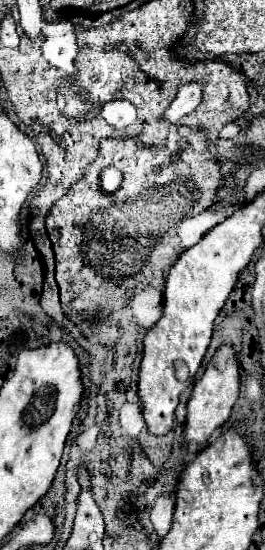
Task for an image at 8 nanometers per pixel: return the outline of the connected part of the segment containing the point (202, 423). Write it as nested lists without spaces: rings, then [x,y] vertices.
[[[221,344],[219,350],[213,354],[209,364],[205,366],[205,372],[201,374],[199,382],[193,386],[191,398],[187,402],[187,420],[185,420],[185,432],[183,432],[183,444],[191,444],[193,440],[199,446],[205,446],[209,436],[221,428],[239,396],[239,360],[237,352],[233,350],[231,344]]]

